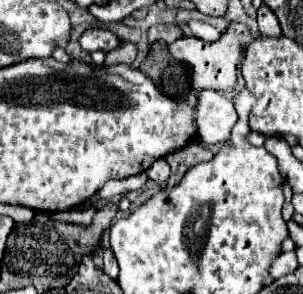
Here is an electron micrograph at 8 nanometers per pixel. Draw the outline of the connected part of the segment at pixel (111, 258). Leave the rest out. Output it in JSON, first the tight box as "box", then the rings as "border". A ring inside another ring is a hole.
{"box":[104,248,118,278],"border":[[[110,248],[104,250],[104,272],[110,276],[110,278],[116,278],[118,276],[118,266],[116,266],[116,256],[112,254]]]}

